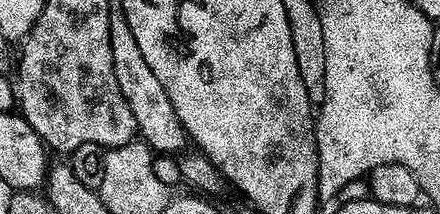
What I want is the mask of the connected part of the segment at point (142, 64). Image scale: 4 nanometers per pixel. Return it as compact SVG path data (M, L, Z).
M123 22L113 29L113 69L119 90L127 106L131 106L131 114L135 114L140 139L157 154L162 152L165 156L173 156L183 151L187 137L185 127L179 122L179 114L175 114L175 106L171 106L171 98L167 98L159 78L151 74L147 58L141 56L139 46L135 43L135 34L131 34Z

